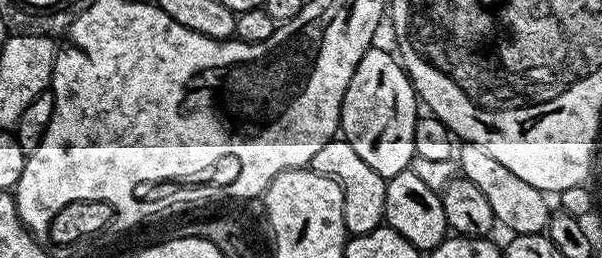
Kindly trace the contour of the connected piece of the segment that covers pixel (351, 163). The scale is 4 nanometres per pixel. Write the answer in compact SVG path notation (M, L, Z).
M333 137L328 143L321 145L321 149L313 153L309 166L311 170L325 177L333 177L333 181L341 185L345 229L348 236L373 233L373 229L384 226L387 180L381 177L381 173L377 173L377 169L373 169L373 165L369 165L358 155L357 149L353 149L353 145L349 145L347 139Z

